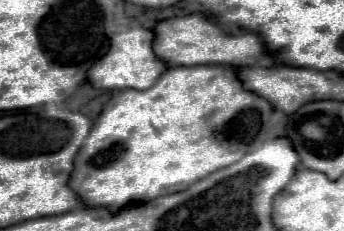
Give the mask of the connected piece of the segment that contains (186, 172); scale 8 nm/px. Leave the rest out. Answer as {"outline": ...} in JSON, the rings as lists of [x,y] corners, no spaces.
{"outline":[[[232,66],[168,68],[152,88],[122,90],[104,106],[74,158],[68,186],[86,206],[106,206],[106,210],[118,210],[126,202],[150,202],[158,196],[182,192],[214,170],[226,168],[254,152],[266,140],[270,114],[270,102],[244,90]]]}

